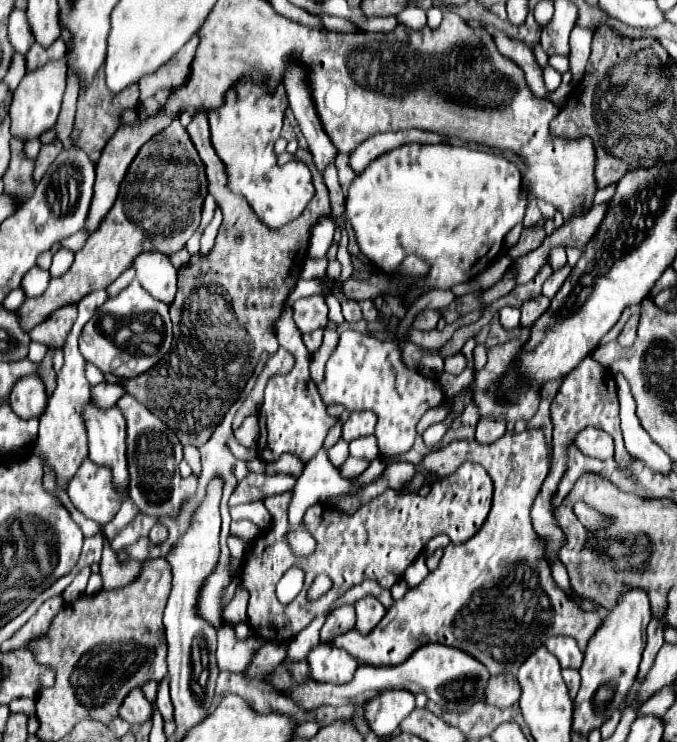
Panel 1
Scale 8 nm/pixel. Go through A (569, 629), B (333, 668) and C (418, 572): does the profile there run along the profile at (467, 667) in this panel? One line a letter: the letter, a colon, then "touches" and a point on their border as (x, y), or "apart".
A: touches (429, 643)
B: touches (335, 683)
C: apart

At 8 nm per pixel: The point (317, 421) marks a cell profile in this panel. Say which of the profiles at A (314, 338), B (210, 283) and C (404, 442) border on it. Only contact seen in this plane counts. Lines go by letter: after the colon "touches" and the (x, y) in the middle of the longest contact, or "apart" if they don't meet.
A: touches (304, 344)
B: touches (274, 324)
C: touches (320, 396)

